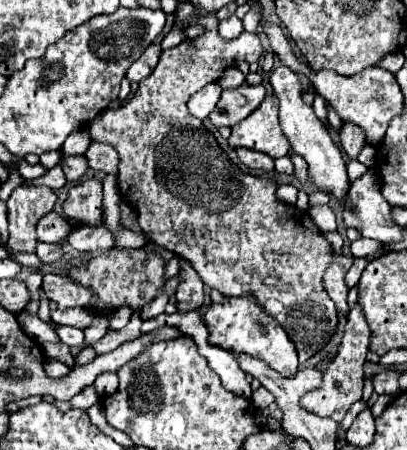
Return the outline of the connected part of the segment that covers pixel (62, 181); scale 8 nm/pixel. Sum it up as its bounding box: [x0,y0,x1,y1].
[22,161,66,191]

